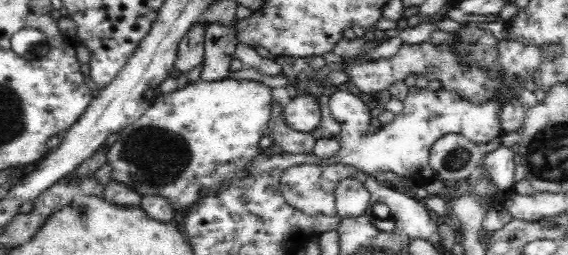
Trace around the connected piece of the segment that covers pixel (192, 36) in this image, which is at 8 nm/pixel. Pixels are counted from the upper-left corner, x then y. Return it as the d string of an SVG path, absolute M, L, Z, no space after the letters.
M198 23L182 37L174 60L174 70L188 73L202 63L205 53L204 30L207 25L208 23Z

